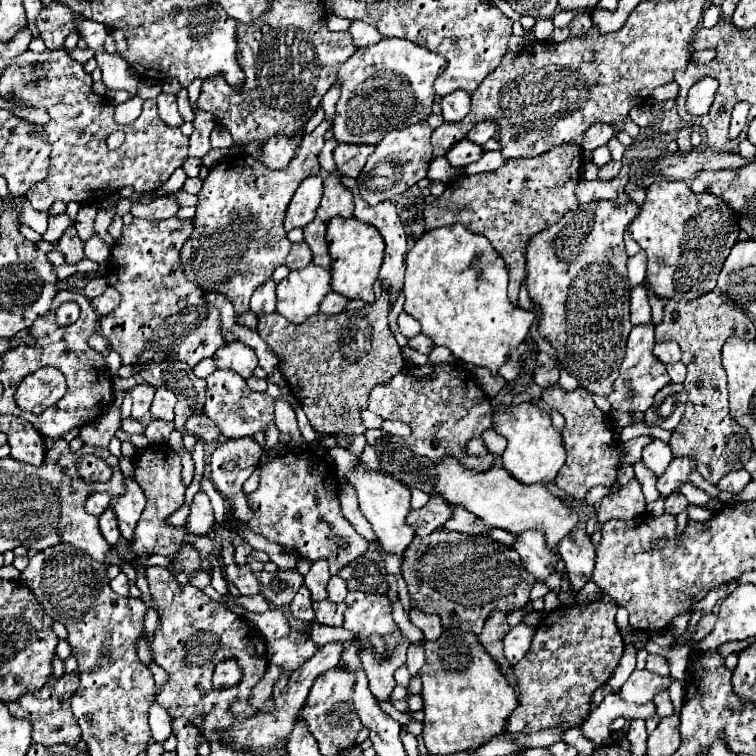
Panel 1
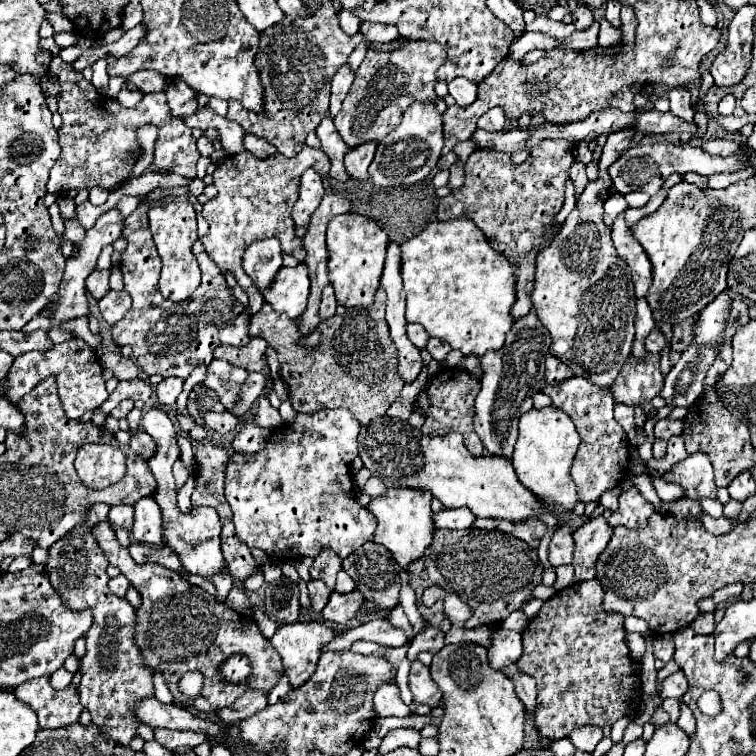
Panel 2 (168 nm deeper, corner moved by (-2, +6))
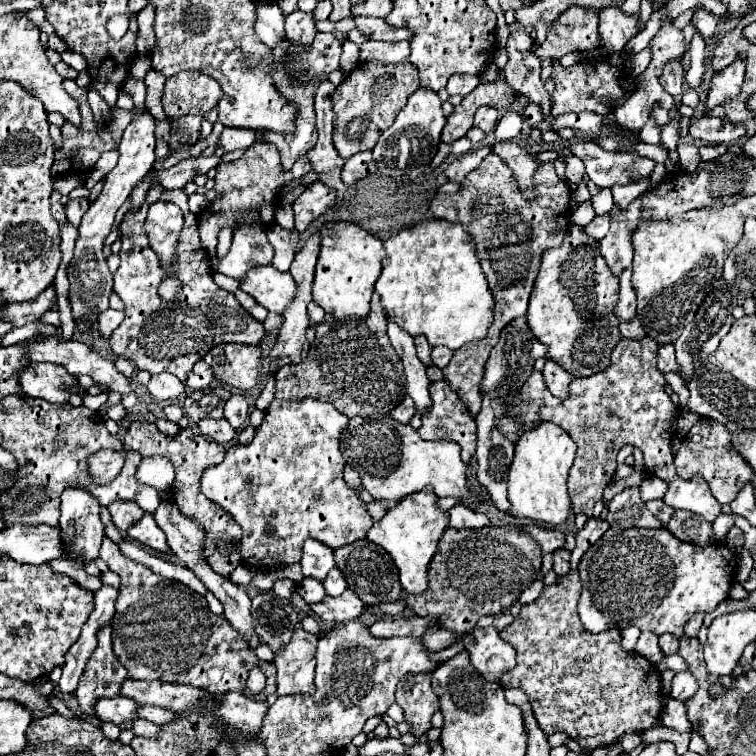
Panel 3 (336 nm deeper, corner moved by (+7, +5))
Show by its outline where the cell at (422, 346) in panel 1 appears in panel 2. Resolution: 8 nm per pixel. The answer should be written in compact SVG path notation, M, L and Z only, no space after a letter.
M431 337L431 339L429 339L429 343L427 343L427 351L431 353L431 357L433 357L435 361L443 361L443 359L449 355L451 347L449 347L447 343L443 343L441 339Z

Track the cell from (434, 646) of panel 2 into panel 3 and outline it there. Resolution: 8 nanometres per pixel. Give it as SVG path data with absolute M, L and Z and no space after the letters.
M476 628L464 636L460 644L464 644L470 662L488 682L496 682L516 664L516 650L510 642L502 640L494 628Z

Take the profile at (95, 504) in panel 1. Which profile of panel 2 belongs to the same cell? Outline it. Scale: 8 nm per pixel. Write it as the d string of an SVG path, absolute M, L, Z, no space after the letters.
M95 503L87 511L87 519L81 525L75 525L63 539L59 539L51 549L51 559L45 563L45 569L51 577L53 587L59 591L65 607L73 611L91 609L93 625L87 631L87 653L81 661L81 685L79 697L81 705L89 709L93 723L101 727L101 733L109 739L129 745L137 735L139 721L133 715L133 707L141 697L153 695L153 673L143 665L141 651L135 647L135 609L129 601L115 597L107 589L107 557L103 555L99 543L91 535L95 523L107 521L109 505Z

